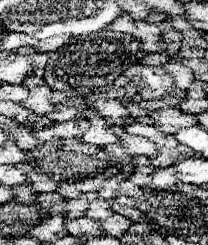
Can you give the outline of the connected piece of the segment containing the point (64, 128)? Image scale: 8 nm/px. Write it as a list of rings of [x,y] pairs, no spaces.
[[[82,118],[63,121],[56,123],[56,126],[50,128],[42,128],[36,130],[36,138],[40,138],[40,142],[50,142],[50,140],[73,139],[84,133],[90,124],[89,121]]]

